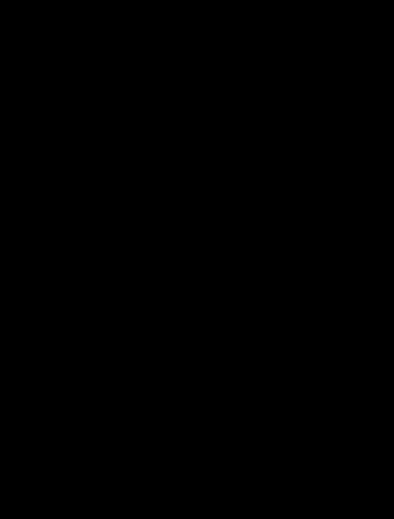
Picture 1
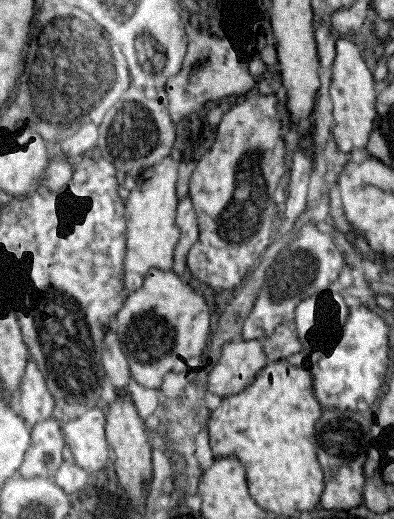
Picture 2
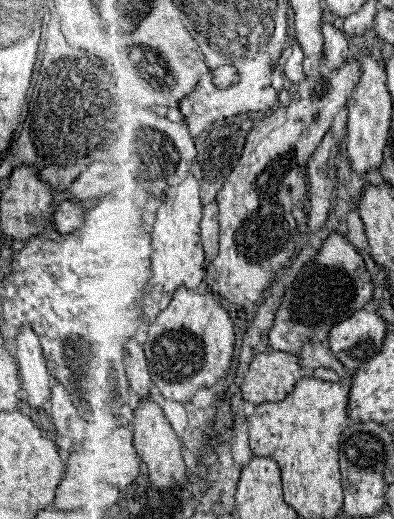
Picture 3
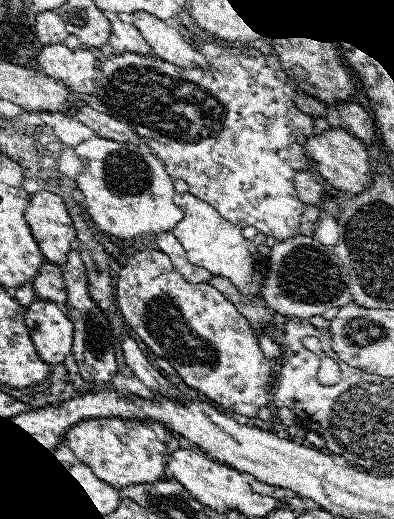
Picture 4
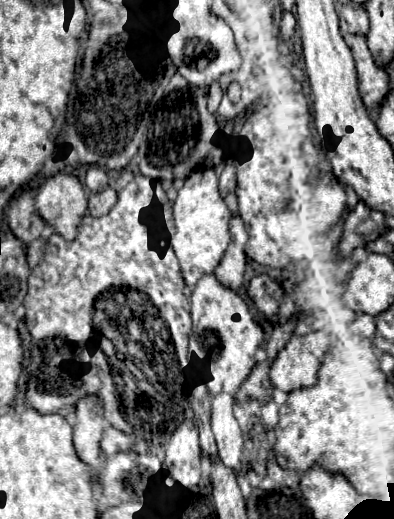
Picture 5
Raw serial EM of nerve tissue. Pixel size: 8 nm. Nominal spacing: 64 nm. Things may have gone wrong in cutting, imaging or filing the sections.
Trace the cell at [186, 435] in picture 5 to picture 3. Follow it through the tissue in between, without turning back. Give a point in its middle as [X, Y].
[116, 462]

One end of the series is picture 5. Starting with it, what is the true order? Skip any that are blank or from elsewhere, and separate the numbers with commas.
5, 4, 2, 3

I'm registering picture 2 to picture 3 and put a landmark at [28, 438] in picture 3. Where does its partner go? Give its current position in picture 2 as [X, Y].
[0, 401]

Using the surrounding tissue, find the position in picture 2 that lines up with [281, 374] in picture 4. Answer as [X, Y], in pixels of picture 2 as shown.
[225, 100]

